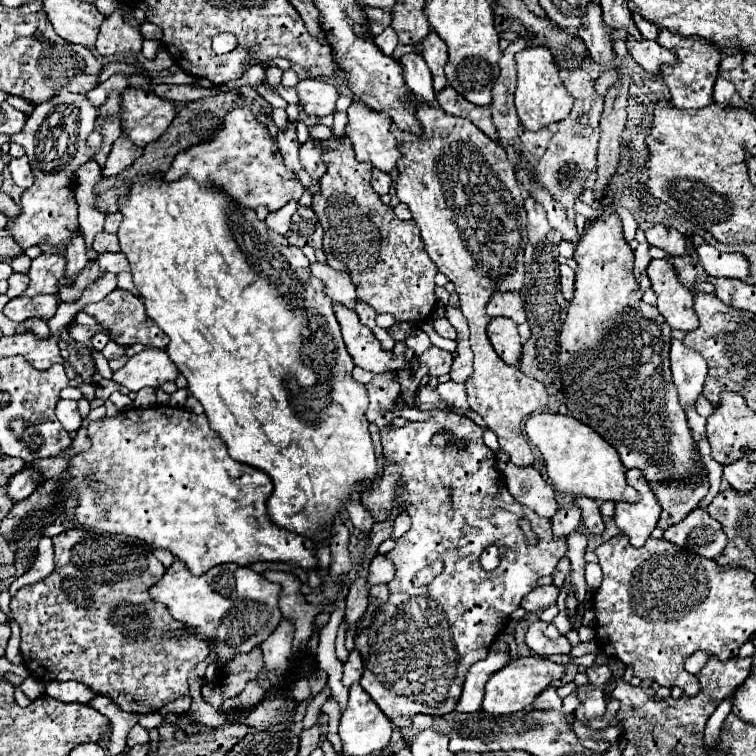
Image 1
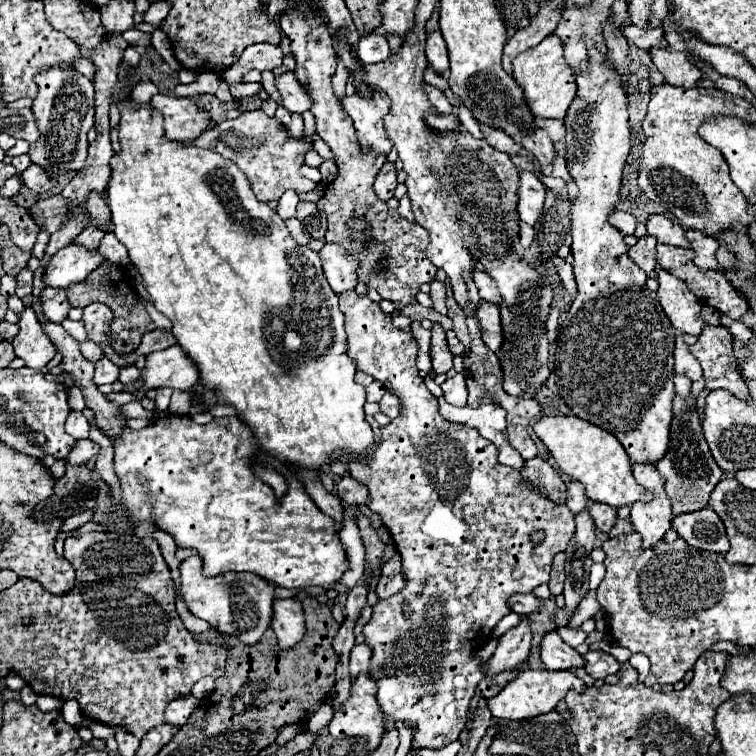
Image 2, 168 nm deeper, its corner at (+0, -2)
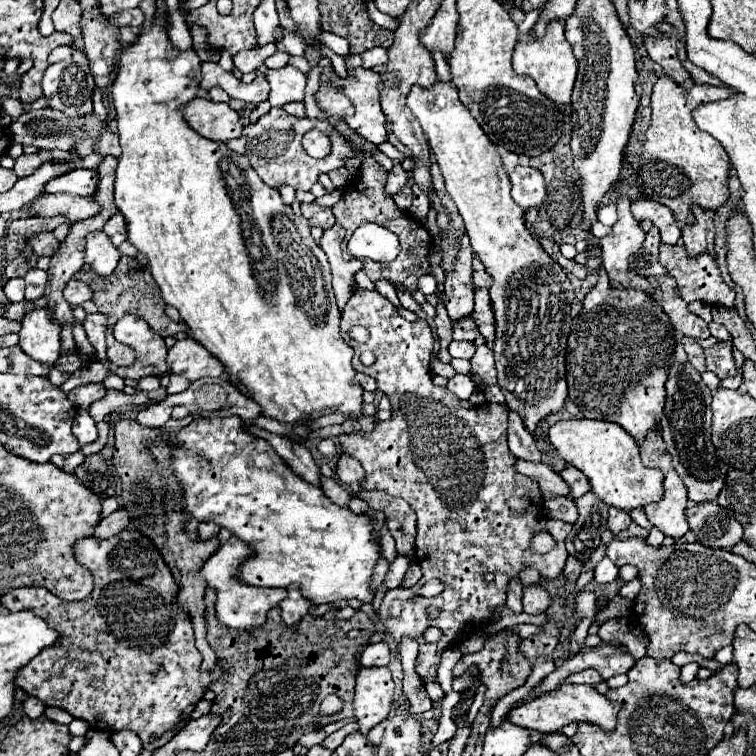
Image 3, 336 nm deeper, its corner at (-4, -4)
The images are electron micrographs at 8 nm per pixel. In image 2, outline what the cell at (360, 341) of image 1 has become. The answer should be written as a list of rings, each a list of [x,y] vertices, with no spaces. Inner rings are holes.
[[[354,290],[352,292],[344,292],[340,294],[340,310],[344,312],[344,330],[346,330],[346,340],[348,340],[348,356],[356,362],[356,368],[370,374],[374,380],[380,380],[388,392],[396,394],[402,400],[402,410],[400,414],[382,428],[382,442],[376,448],[376,452],[372,454],[372,458],[366,464],[350,464],[350,476],[360,482],[362,486],[368,488],[370,492],[370,502],[368,508],[372,512],[378,512],[382,518],[382,524],[392,532],[392,540],[396,544],[396,550],[402,558],[402,576],[406,580],[406,586],[396,592],[392,598],[388,600],[378,600],[372,612],[370,622],[364,626],[364,644],[368,644],[372,648],[372,660],[370,660],[370,676],[376,680],[378,684],[378,692],[376,692],[376,700],[382,708],[382,712],[392,720],[392,722],[402,722],[402,724],[410,724],[410,728],[414,730],[414,738],[412,738],[412,748],[422,750],[422,748],[442,748],[454,740],[458,740],[466,720],[468,720],[468,710],[470,710],[470,700],[474,696],[476,684],[484,678],[482,672],[482,660],[476,658],[476,650],[492,638],[492,630],[494,626],[510,612],[510,604],[508,598],[514,594],[528,594],[532,592],[536,586],[544,584],[550,580],[550,568],[552,568],[552,558],[558,552],[564,552],[564,548],[568,546],[568,542],[572,540],[574,534],[574,516],[566,506],[558,506],[554,502],[550,502],[548,498],[532,492],[526,488],[526,484],[520,482],[520,472],[508,466],[502,466],[496,460],[496,446],[490,440],[484,440],[476,428],[470,426],[460,426],[460,424],[450,424],[448,420],[444,420],[438,414],[438,402],[436,396],[426,388],[424,380],[418,376],[418,368],[416,368],[416,354],[418,354],[418,344],[414,340],[412,334],[406,334],[398,328],[392,326],[390,314],[384,314],[380,310],[380,306],[376,302],[372,302],[368,296],[358,296]],[[534,530],[544,532],[544,546],[536,546],[530,540],[530,534]],[[404,604],[410,606],[410,618],[404,616]]]

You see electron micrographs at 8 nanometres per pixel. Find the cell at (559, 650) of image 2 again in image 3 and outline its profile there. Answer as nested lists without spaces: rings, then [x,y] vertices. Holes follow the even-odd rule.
[[[584,670],[582,674],[572,674],[568,676],[570,684],[588,684],[588,686],[596,686],[602,682],[602,676],[596,670]]]

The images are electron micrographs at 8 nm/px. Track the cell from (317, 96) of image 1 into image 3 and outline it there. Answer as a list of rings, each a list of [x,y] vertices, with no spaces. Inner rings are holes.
[[[284,66],[278,70],[266,70],[264,76],[272,88],[268,100],[272,106],[284,106],[294,100],[304,100],[306,74],[302,74],[298,68]]]

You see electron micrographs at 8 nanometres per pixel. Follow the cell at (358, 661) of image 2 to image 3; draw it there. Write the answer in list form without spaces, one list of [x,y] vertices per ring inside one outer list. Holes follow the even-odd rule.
[[[386,642],[370,644],[360,656],[362,666],[388,666],[388,662],[390,662],[390,648]]]

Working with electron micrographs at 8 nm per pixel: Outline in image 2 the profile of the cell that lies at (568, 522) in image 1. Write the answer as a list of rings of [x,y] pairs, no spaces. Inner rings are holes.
[[[570,482],[570,484],[568,484],[568,496],[566,496],[566,502],[564,502],[564,504],[566,504],[566,506],[570,508],[570,512],[574,512],[574,514],[580,514],[580,512],[586,510],[588,498],[584,496],[582,484],[578,484],[578,482]]]

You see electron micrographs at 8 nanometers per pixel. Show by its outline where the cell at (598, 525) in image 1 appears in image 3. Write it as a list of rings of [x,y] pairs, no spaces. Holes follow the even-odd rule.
[[[610,508],[608,528],[610,528],[612,534],[618,534],[618,532],[622,532],[624,528],[628,528],[630,522],[632,522],[632,518],[630,518],[628,512],[624,512],[624,510],[620,510],[620,508]]]

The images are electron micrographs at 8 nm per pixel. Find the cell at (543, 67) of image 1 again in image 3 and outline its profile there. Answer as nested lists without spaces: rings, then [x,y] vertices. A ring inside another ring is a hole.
[[[560,20],[548,22],[548,30],[546,30],[544,38],[534,38],[532,32],[526,32],[524,36],[520,36],[520,40],[514,48],[512,62],[514,62],[514,70],[518,74],[526,74],[526,76],[534,78],[538,90],[544,96],[548,96],[556,104],[570,102],[570,94],[572,94],[572,88],[576,82],[576,64],[578,62],[572,54],[572,46],[564,38],[564,24]]]

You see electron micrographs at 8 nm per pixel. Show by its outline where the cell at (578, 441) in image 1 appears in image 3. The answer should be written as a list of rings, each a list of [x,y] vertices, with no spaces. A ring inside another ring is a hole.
[[[560,420],[550,426],[548,438],[560,458],[586,474],[592,492],[606,504],[630,512],[662,498],[662,470],[642,466],[638,442],[622,426],[608,420]]]

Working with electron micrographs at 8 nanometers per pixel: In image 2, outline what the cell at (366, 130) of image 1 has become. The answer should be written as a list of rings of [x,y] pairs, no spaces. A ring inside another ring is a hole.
[[[376,88],[372,90],[376,96],[372,98],[362,98],[358,94],[346,96],[342,100],[342,106],[344,112],[348,112],[348,116],[354,122],[362,152],[376,152],[386,156],[392,150],[392,144],[384,134],[384,116],[390,110],[390,100]]]

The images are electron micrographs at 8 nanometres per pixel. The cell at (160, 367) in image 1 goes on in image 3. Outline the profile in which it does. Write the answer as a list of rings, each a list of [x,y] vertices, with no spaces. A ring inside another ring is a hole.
[[[184,338],[178,340],[170,350],[168,350],[168,366],[172,374],[180,374],[188,378],[190,382],[202,378],[202,376],[222,376],[224,366],[200,346],[194,338]]]

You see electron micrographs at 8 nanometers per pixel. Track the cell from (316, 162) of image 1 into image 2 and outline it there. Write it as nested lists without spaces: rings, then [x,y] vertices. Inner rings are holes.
[[[324,160],[324,162],[318,166],[318,170],[320,170],[320,174],[322,174],[322,182],[324,182],[324,184],[328,184],[328,182],[336,176],[336,164],[334,164],[334,160]]]

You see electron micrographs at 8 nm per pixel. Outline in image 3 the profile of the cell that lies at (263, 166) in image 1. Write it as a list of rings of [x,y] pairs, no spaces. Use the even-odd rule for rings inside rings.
[[[272,108],[268,114],[264,114],[256,124],[248,124],[242,132],[240,138],[230,140],[228,148],[232,148],[238,154],[248,154],[250,164],[254,166],[254,170],[258,172],[258,176],[272,188],[278,188],[280,184],[290,184],[292,188],[302,188],[302,190],[310,190],[316,182],[320,174],[328,174],[334,168],[340,168],[346,164],[348,158],[362,158],[362,154],[358,150],[354,150],[334,128],[328,120],[318,120],[318,118],[296,118],[284,112],[284,108]],[[318,128],[322,132],[326,132],[332,138],[332,154],[316,160],[312,156],[308,156],[302,148],[302,136],[312,130]]]

